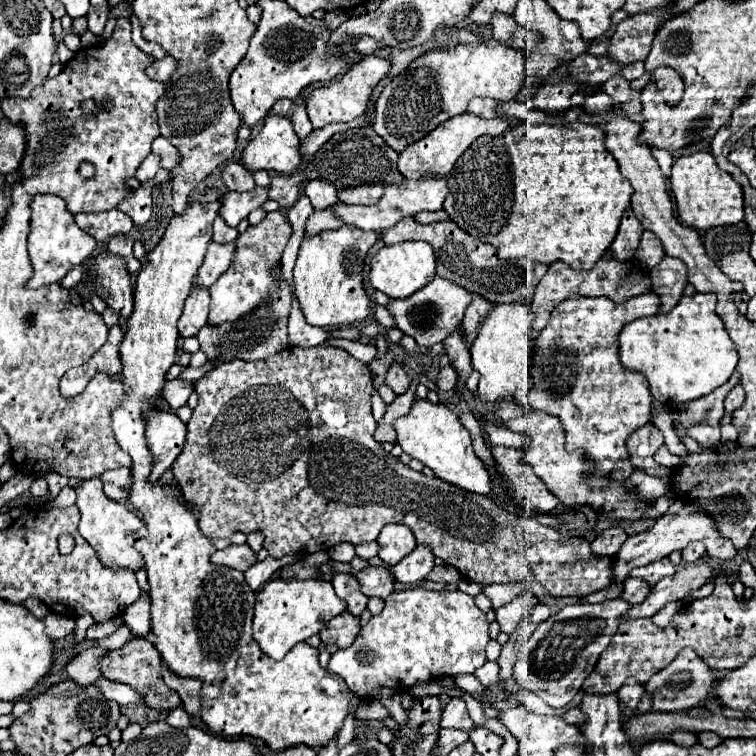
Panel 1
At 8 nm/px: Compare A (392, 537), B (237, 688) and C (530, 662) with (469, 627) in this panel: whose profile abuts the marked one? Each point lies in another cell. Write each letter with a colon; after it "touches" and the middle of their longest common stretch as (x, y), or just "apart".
A: apart
B: touches (341, 678)
C: apart

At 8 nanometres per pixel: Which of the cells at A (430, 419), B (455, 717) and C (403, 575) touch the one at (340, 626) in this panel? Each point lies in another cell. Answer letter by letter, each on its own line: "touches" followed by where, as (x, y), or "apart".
A: apart
B: apart
C: apart

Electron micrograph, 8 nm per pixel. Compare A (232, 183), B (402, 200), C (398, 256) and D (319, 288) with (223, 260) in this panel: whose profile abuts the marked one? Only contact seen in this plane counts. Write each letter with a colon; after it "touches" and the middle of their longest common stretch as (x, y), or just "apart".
A: apart
B: apart
C: apart
D: apart

